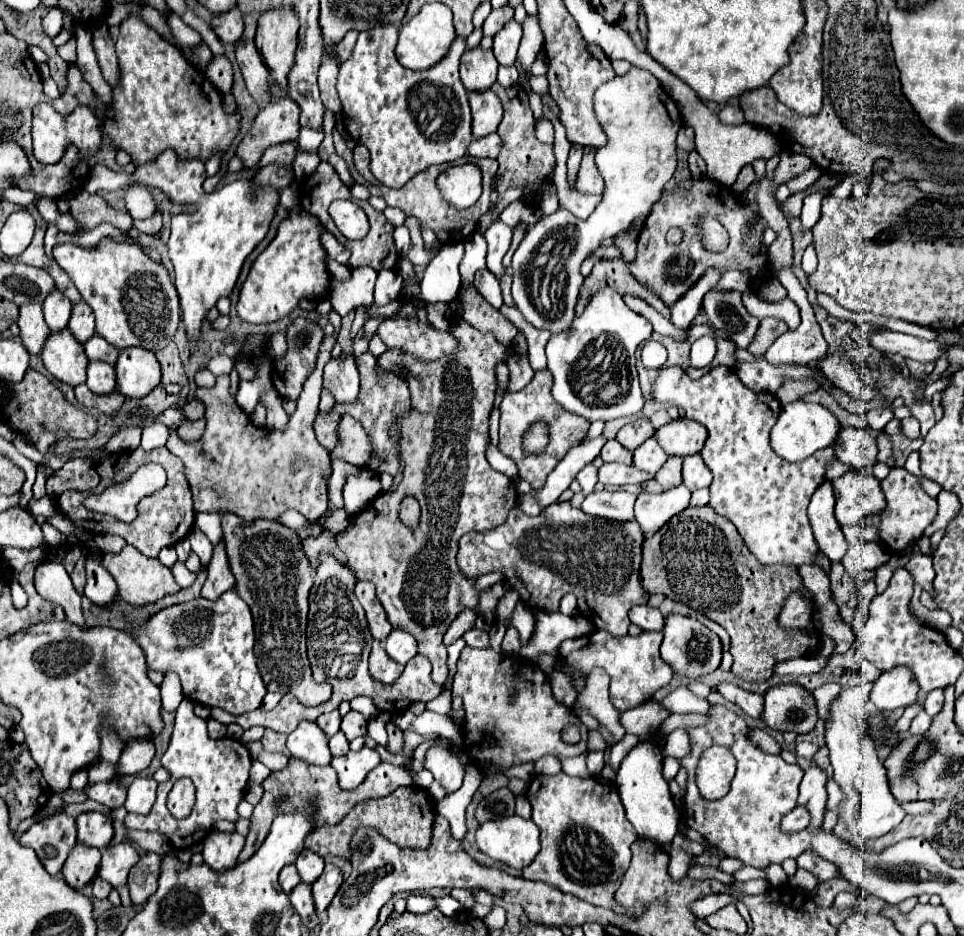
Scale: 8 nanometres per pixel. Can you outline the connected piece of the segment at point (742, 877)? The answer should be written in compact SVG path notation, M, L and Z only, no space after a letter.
M742 867L740 871L734 873L736 881L750 881L750 879L766 879L766 873L762 869L754 869L754 867Z

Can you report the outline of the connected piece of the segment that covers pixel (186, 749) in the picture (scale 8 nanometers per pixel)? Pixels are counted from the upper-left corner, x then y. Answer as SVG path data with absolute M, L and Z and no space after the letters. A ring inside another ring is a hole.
M184 699L176 711L176 725L172 733L172 741L168 751L162 755L162 767L168 769L170 779L166 783L160 783L156 790L154 807L148 815L126 815L126 827L128 829L142 829L142 831L158 831L166 835L176 849L188 849L192 843L202 841L216 821L228 819L236 823L238 817L238 805L244 799L246 783L248 783L248 771L250 771L250 752L248 749L230 737L222 739L210 739L206 731L206 721L196 717L192 711L194 703L190 699ZM180 777L190 777L196 785L196 803L186 819L174 819L166 806L168 791L172 789L174 781Z

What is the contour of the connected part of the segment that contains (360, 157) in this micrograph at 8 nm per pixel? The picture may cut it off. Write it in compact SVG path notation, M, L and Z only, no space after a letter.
M358 144L353 150L353 160L355 168L358 169L358 173L360 173L366 181L376 183L376 179L372 179L372 173L370 173L369 169L370 154L364 145Z

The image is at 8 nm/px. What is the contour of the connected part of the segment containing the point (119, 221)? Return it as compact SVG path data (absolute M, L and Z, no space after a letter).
M78 191L68 197L68 203L70 203L70 215L76 217L78 221L82 221L86 229L100 225L102 219L116 225L122 231L130 231L134 227L132 217L126 211L112 209L100 195L90 195L88 191L82 191L82 193Z

